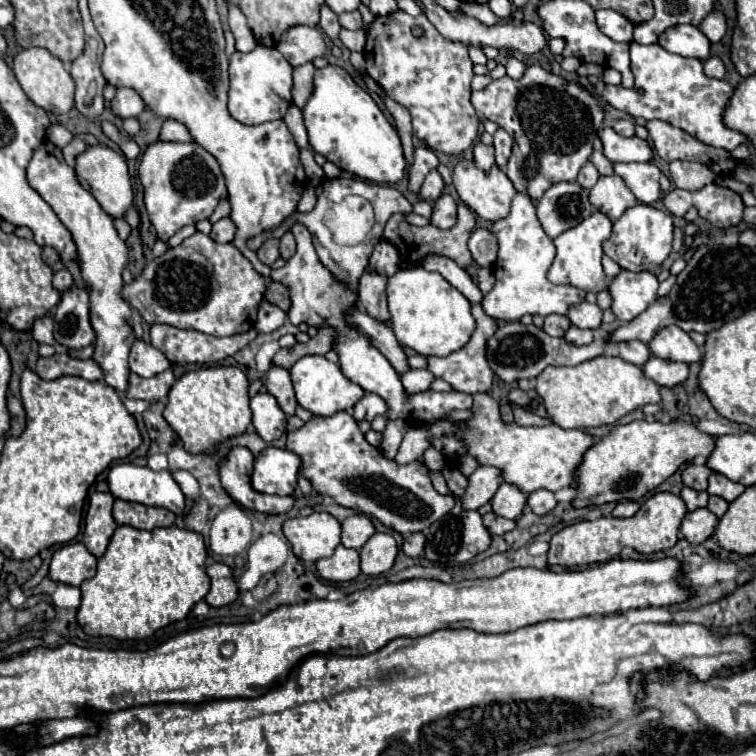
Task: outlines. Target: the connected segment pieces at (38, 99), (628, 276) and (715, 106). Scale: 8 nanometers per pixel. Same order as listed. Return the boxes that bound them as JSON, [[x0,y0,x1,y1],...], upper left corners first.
[[14,47,74,115],[608,269,658,323],[602,43,746,151]]

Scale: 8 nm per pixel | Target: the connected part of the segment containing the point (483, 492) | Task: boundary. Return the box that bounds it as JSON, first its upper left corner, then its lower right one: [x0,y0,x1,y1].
[460,467,502,509]

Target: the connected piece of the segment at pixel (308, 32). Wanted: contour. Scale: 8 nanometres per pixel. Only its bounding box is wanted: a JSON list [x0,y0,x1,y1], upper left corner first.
[276,25,326,67]

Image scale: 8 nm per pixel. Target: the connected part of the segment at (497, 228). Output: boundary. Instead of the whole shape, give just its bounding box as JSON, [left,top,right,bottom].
[482,193,584,321]

